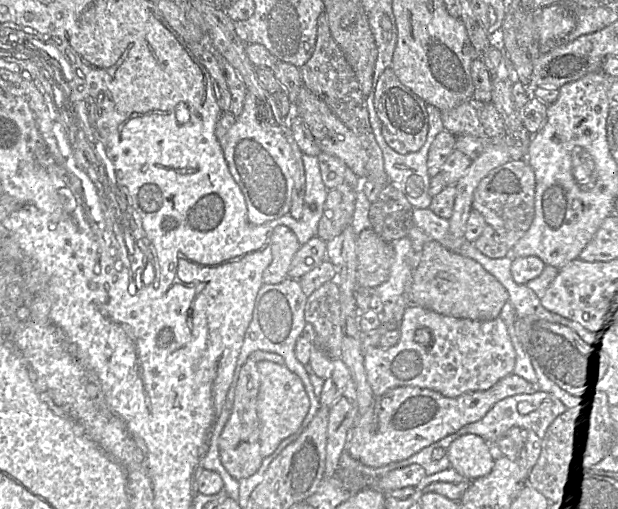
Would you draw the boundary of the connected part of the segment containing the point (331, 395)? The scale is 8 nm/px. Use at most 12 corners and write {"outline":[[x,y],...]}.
{"outline":[[341,358],[331,359],[331,374],[319,396],[331,407],[343,396],[356,399],[356,388]]}

